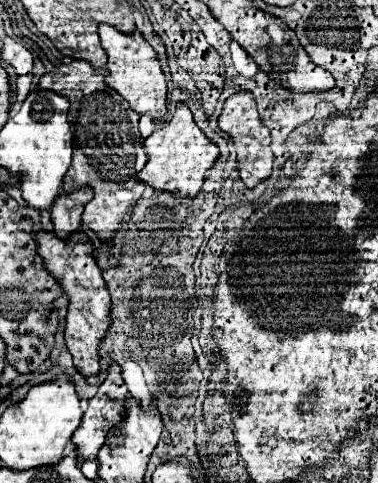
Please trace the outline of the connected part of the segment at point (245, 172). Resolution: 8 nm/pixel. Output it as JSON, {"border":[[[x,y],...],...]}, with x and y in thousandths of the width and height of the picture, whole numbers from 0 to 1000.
{"border":[[[622,193],[595,209],[590,234],[579,238],[579,263],[595,271],[627,308],[627,333],[632,333],[632,362],[653,391],[669,391],[690,375],[701,375],[722,354],[722,317],[717,317],[717,280],[712,267],[696,259],[696,251],[680,238],[675,205],[664,193]]]}

